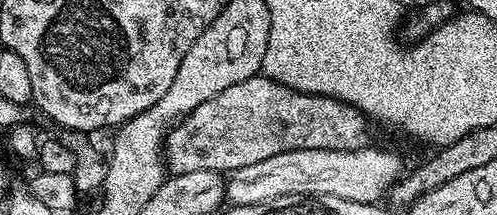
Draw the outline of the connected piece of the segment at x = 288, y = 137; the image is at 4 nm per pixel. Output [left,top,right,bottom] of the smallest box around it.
[163,73,372,175]

